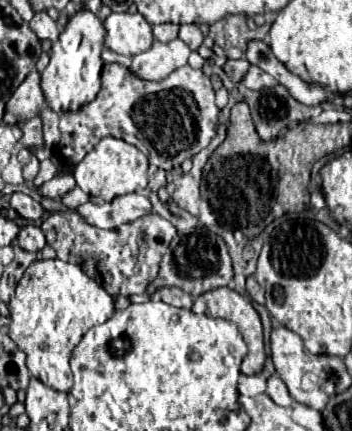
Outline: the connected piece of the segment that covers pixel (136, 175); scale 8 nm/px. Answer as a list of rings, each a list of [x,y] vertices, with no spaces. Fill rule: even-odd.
[[[105,137],[95,145],[93,151],[85,155],[79,165],[75,165],[73,177],[85,193],[111,201],[119,195],[139,193],[147,187],[147,157],[135,145],[129,145],[123,139]]]

